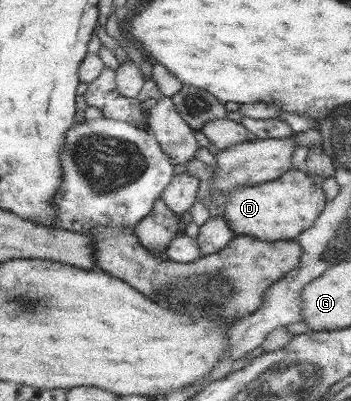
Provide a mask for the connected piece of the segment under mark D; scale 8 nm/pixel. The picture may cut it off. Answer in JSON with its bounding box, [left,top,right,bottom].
[223,168,327,242]

